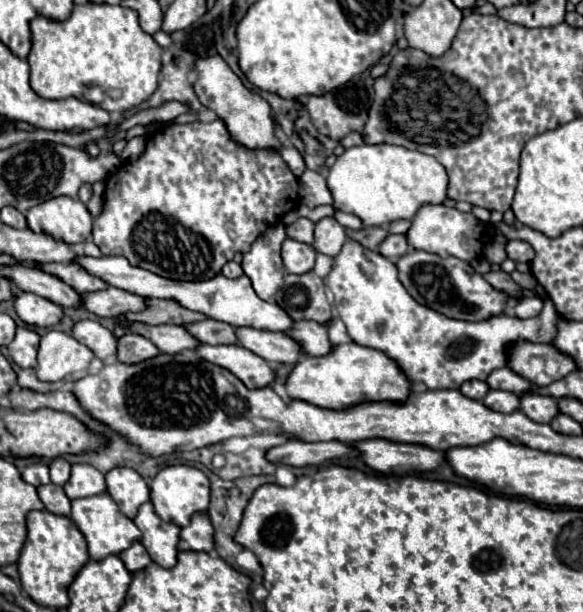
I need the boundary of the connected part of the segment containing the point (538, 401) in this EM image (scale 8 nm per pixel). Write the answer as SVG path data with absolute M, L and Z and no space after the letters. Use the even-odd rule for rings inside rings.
M525 394L521 396L521 412L529 416L533 422L549 424L557 414L557 402L553 398L545 398L539 394Z

